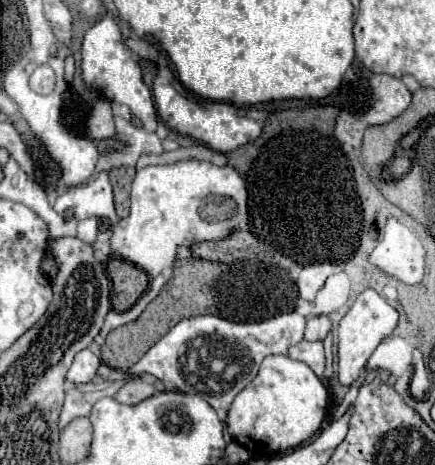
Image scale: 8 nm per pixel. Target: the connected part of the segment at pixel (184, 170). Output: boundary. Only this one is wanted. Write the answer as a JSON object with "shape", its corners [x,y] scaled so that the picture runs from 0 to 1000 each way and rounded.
{"shape":[[[480,346],[347,355],[310,376],[301,458],[260,488],[255,531],[264,553],[292,557],[356,596],[398,570],[407,531],[508,514],[536,488],[563,488],[568,480],[568,406],[536,359],[499,359]]]}

